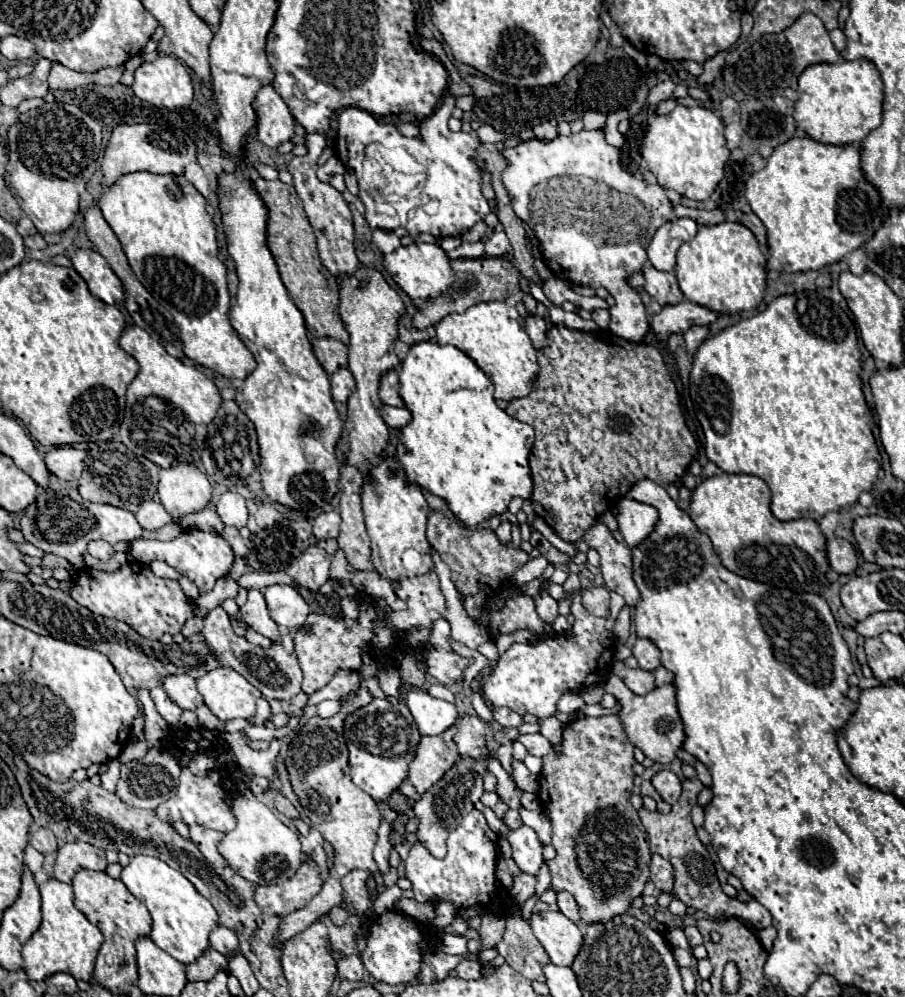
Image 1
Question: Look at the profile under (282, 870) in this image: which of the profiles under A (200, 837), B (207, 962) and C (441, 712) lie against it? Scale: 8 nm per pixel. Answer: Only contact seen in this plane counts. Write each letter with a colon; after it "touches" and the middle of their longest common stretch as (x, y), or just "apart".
A: touches (218, 851)
B: apart
C: apart

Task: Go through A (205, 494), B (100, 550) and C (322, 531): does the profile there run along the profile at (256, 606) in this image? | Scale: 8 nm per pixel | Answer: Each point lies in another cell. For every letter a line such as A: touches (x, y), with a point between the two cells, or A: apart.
A: apart
B: apart
C: apart

